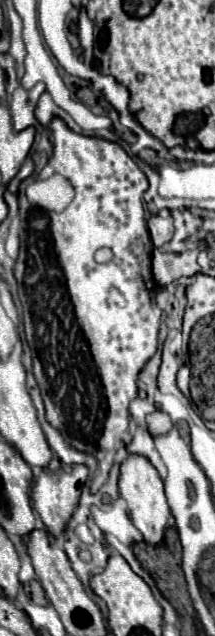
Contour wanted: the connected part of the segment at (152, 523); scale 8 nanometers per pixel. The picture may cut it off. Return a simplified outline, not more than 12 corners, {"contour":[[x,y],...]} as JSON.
{"contour":[[129,453],[119,493],[143,539],[161,543],[169,505],[147,457]]}

